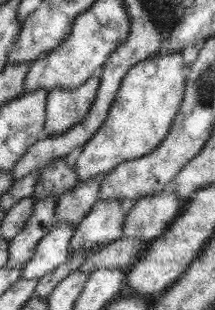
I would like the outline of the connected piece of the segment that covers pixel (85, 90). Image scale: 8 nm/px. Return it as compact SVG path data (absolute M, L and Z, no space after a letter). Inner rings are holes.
M97 72L75 89L49 91L42 135L54 137L81 123L95 101L100 83L100 74Z

